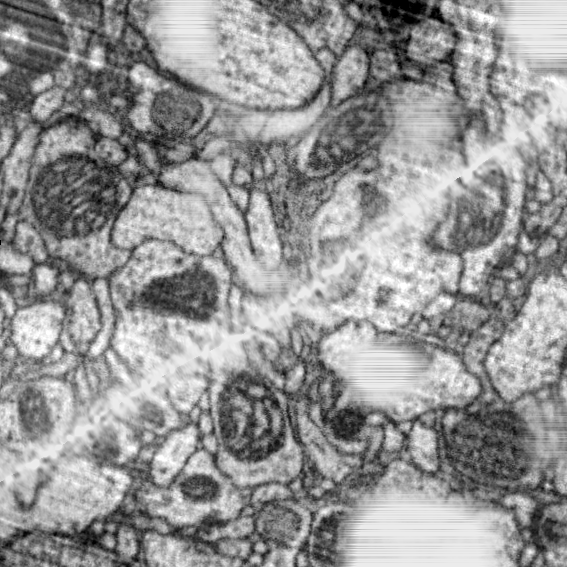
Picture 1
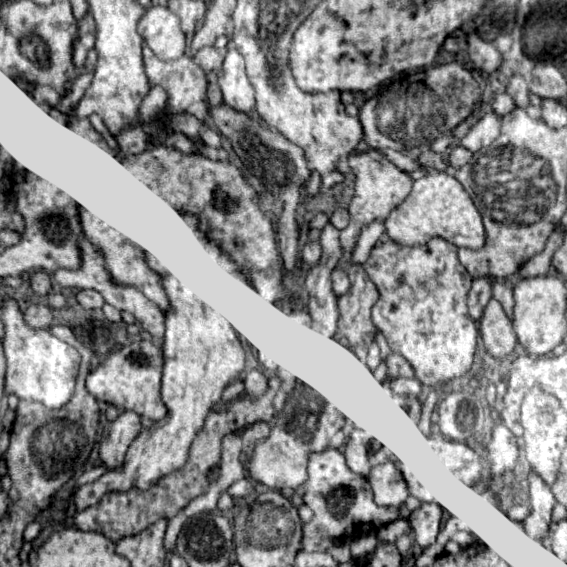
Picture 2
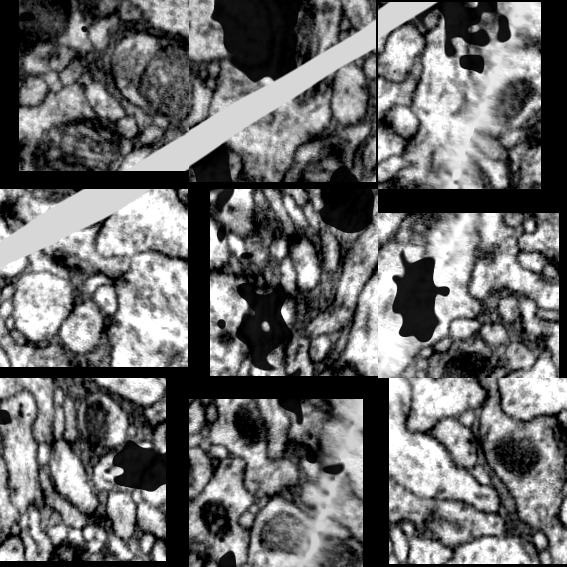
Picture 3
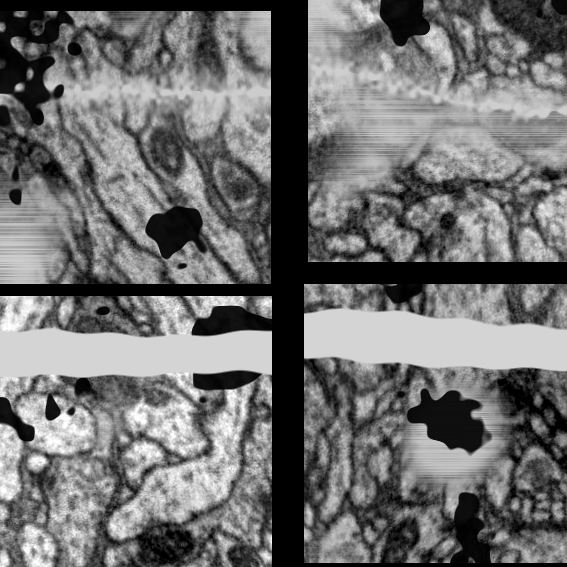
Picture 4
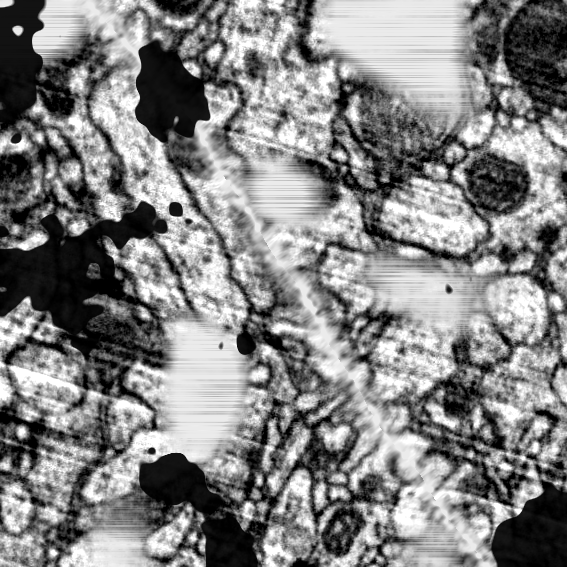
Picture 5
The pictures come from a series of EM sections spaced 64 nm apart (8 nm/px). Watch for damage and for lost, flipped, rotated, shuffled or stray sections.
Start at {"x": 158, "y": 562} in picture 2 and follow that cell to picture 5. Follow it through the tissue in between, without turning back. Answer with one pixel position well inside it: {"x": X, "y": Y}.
{"x": 163, "y": 543}

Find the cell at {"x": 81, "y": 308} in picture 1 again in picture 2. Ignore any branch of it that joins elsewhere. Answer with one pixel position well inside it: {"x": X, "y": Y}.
{"x": 497, "y": 331}

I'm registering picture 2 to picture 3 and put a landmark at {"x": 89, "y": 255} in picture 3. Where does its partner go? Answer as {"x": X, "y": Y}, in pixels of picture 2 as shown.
{"x": 496, "y": 252}

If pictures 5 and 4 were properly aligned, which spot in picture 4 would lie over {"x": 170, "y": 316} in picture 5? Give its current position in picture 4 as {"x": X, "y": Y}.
{"x": 168, "y": 317}

